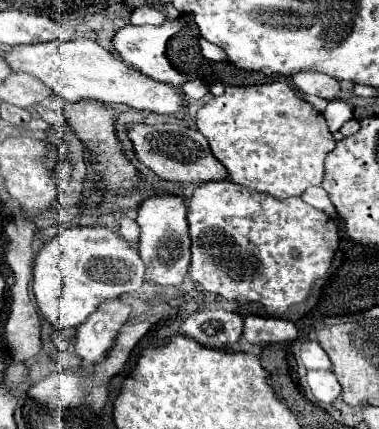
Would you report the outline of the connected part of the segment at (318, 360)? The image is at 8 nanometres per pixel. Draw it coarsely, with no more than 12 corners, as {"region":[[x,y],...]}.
{"region":[[317,341],[301,345],[307,369],[331,369],[331,361]]}

